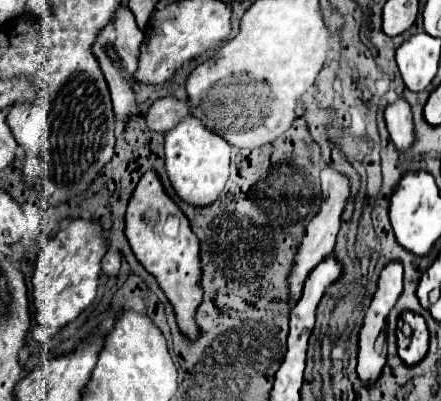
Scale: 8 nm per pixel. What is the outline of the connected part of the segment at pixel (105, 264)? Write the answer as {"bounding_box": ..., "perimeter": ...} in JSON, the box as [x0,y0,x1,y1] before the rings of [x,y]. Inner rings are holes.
{"bounding_box":[101,250,121,276],"perimeter":[[[107,250],[107,254],[103,256],[103,262],[101,262],[101,268],[107,276],[117,276],[117,272],[121,268],[121,254],[115,250]]]}

